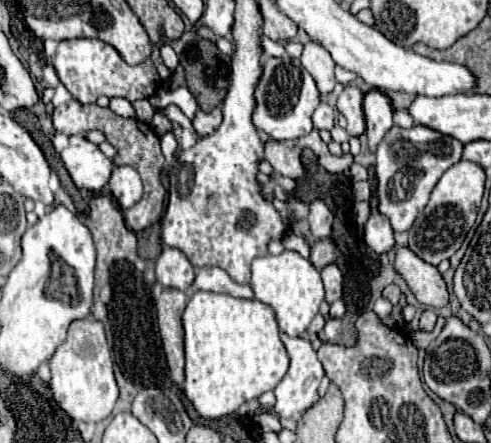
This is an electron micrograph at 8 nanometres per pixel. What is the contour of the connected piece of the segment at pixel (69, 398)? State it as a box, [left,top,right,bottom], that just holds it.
[51,318,119,422]

